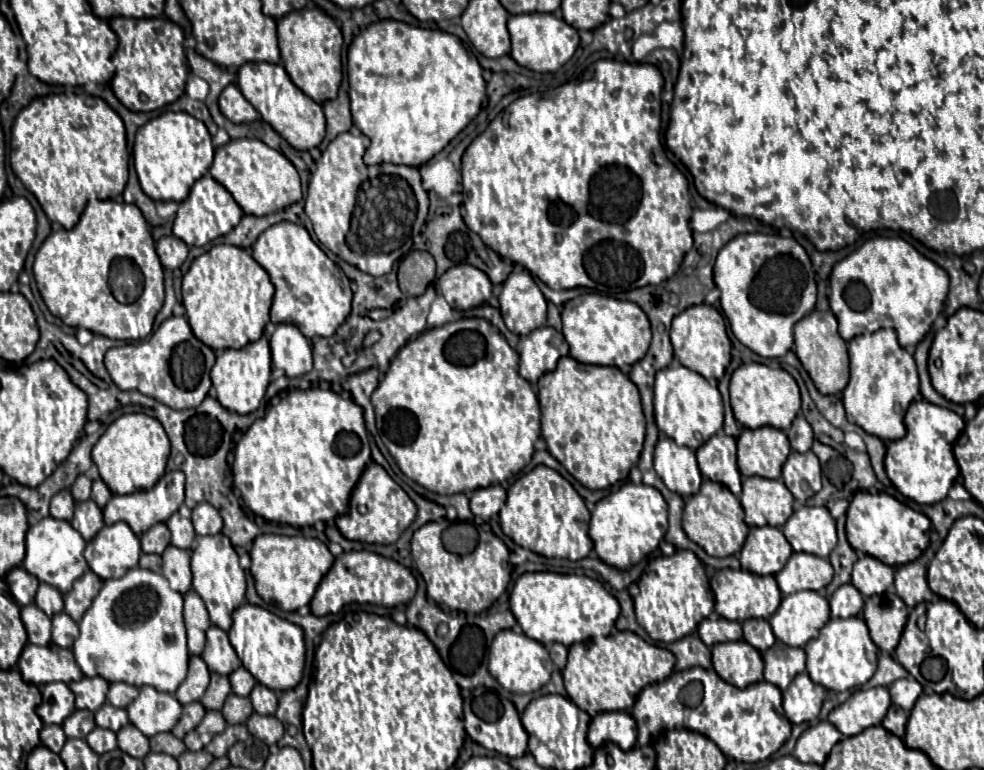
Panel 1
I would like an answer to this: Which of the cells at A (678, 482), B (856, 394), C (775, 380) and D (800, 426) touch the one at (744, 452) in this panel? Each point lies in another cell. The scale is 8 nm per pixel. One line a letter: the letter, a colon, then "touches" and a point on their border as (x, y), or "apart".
A: apart
B: apart
C: touches (763, 425)
D: touches (788, 440)

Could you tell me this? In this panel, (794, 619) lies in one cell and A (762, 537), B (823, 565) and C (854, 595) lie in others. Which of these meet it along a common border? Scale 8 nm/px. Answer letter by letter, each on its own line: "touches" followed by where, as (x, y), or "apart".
A: apart
B: touches (802, 590)
C: touches (829, 607)

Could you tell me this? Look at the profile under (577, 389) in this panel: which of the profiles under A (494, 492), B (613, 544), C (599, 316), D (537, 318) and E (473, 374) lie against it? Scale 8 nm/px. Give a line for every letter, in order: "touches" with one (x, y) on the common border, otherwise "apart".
A: apart
B: touches (617, 484)
C: touches (594, 364)
D: apart
E: touches (540, 412)

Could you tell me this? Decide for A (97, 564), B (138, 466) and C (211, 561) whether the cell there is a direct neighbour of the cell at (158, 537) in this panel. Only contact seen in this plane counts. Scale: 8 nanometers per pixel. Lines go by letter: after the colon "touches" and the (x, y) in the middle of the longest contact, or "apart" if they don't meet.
A: touches (140, 544)
B: apart
C: apart

